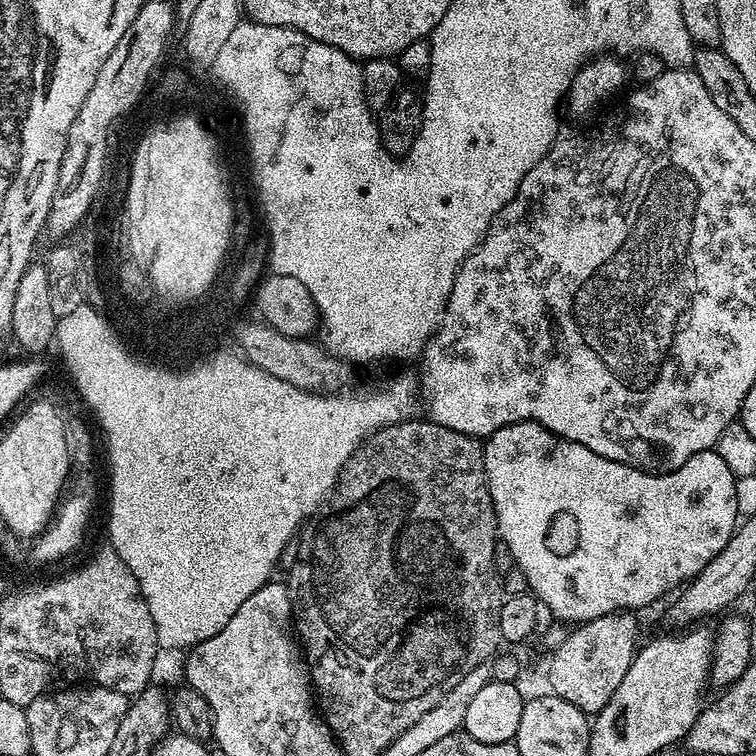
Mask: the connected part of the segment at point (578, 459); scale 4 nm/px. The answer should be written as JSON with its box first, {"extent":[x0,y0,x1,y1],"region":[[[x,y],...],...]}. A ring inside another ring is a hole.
{"extent":[482,420,738,626],"region":[[[523,420],[505,428],[499,428],[494,435],[483,441],[482,447],[488,489],[496,511],[496,531],[499,539],[506,542],[510,554],[516,559],[516,567],[522,570],[522,574],[526,574],[531,595],[535,596],[547,611],[549,608],[558,619],[565,620],[560,622],[568,626],[579,626],[594,618],[602,618],[611,612],[632,612],[637,610],[636,608],[644,608],[647,604],[654,603],[656,599],[667,597],[673,590],[679,589],[685,582],[694,579],[723,550],[726,542],[730,542],[732,533],[738,527],[735,504],[735,484],[738,477],[732,473],[730,466],[726,466],[726,462],[722,462],[722,458],[714,450],[694,454],[682,466],[661,471],[661,476],[655,476],[652,470],[602,458],[602,454],[594,454],[594,450],[586,450],[586,446],[578,442],[570,442],[566,438],[556,436],[532,420]],[[648,516],[676,516],[676,556],[692,556],[692,572],[688,572],[688,560],[684,560],[684,572],[680,572],[680,576],[672,580],[672,588],[669,584],[664,584],[664,588],[656,584],[656,580],[660,580],[660,572],[668,572],[668,556],[648,556]]]}

